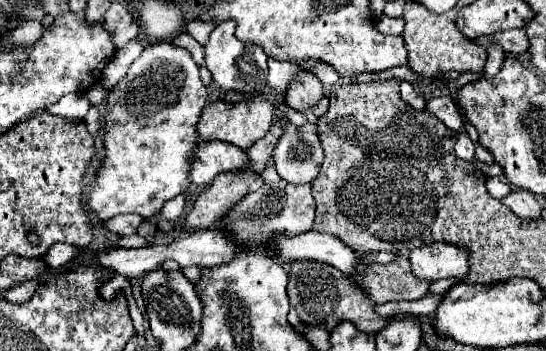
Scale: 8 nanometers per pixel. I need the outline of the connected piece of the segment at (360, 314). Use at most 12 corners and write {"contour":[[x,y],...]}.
{"contour":[[291,263],[287,293],[301,321],[363,333],[387,325],[339,269]]}

